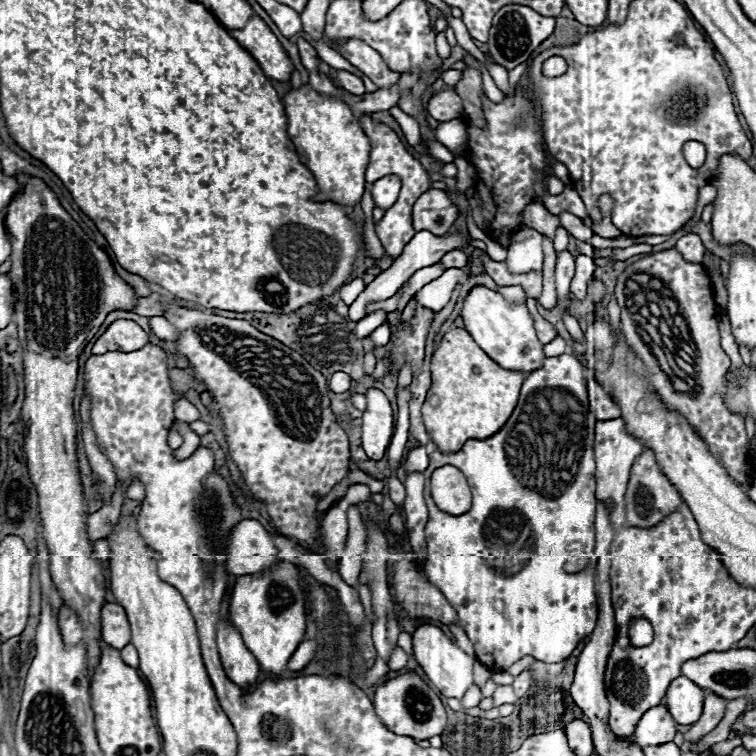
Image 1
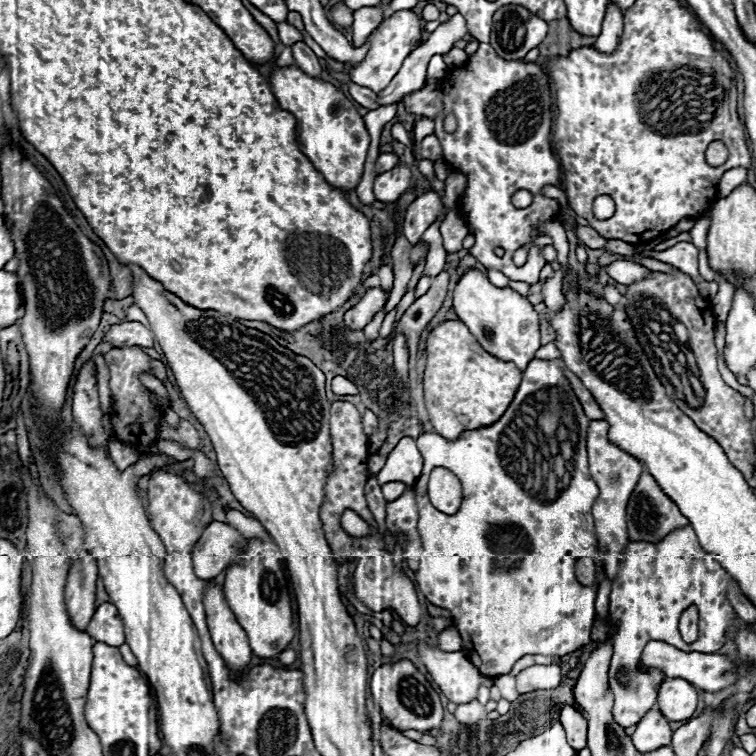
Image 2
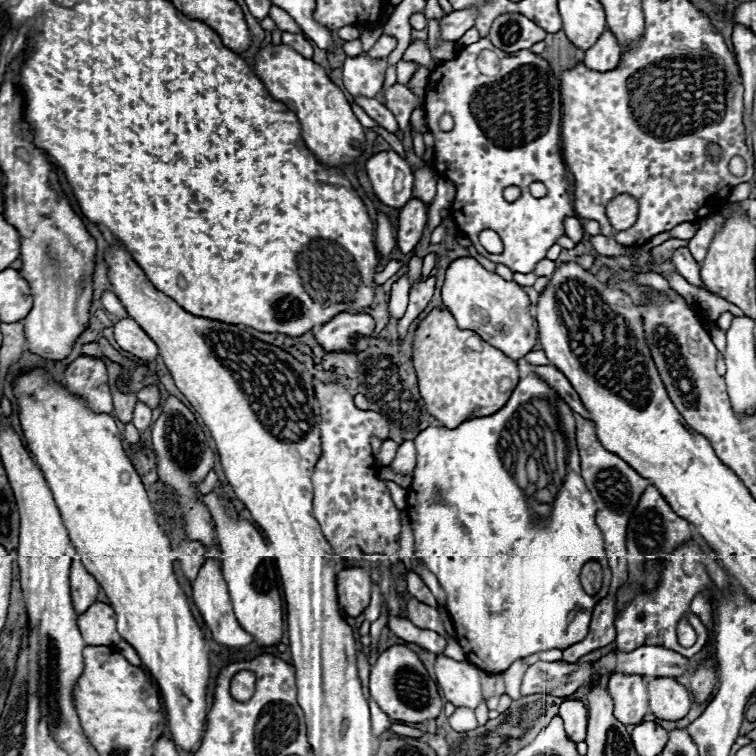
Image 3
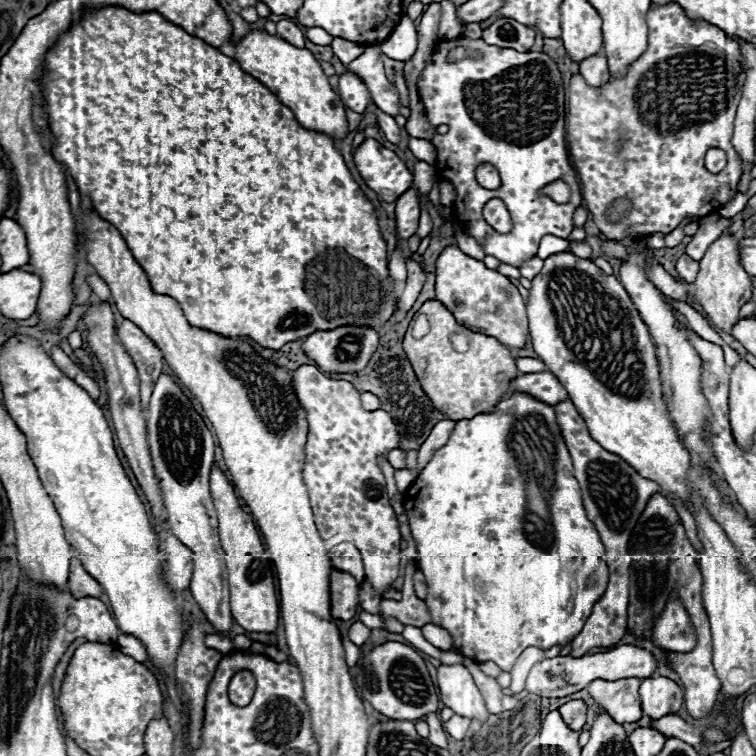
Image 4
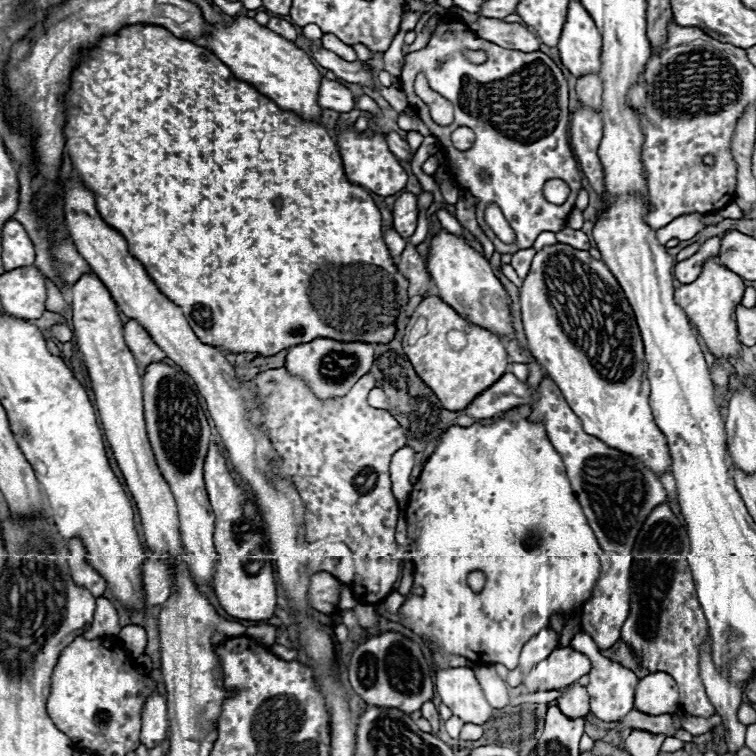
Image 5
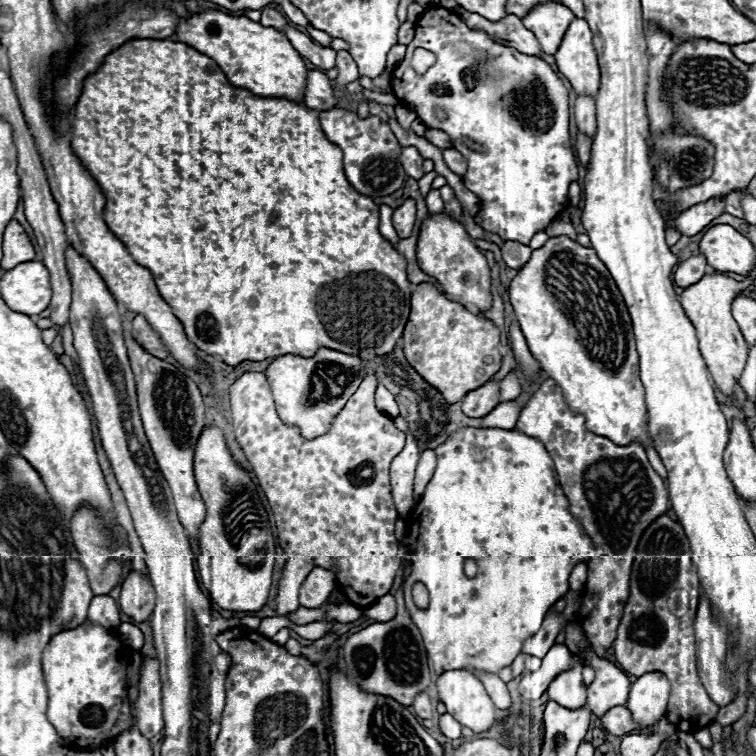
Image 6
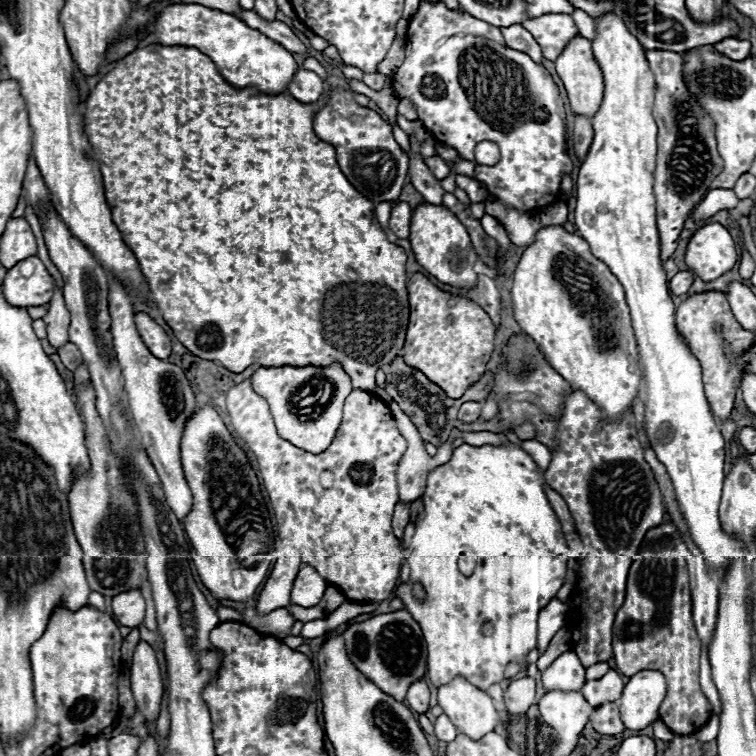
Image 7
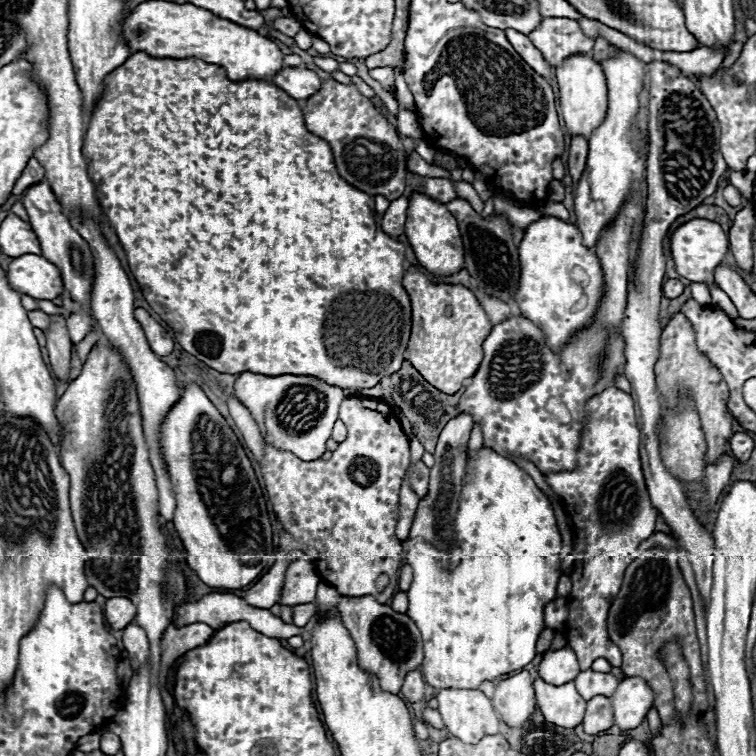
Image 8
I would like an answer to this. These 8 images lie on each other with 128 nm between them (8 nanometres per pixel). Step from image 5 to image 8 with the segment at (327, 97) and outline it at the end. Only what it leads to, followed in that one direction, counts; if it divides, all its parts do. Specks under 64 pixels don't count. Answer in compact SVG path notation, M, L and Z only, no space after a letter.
M302 66L282 68L272 76L272 82L296 100L306 100L308 96L312 96L312 92L316 92L316 88L320 88L320 78L316 76L316 72Z

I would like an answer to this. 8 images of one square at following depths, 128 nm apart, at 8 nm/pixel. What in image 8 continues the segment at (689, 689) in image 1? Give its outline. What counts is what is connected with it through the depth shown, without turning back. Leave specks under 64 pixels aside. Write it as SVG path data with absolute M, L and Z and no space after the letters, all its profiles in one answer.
M638 676L624 678L618 684L616 692L610 696L610 702L614 708L614 724L622 732L640 726L648 710L652 708L652 700L654 700L654 694L642 678Z

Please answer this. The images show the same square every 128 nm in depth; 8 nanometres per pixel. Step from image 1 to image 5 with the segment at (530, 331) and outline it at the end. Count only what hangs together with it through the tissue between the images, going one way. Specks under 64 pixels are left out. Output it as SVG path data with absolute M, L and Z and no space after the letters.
M440 230L430 242L426 264L438 288L438 296L446 304L450 304L456 312L460 312L460 316L464 316L476 326L492 330L498 336L502 334L514 336L512 318L508 312L508 296L500 280L494 276L490 262L480 252L476 252L472 246L468 246L462 236Z

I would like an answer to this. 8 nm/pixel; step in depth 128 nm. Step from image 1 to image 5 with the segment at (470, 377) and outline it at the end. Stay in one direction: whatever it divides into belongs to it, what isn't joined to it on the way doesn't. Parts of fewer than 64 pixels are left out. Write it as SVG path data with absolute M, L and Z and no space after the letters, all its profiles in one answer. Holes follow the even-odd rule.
M424 296L410 316L410 326L424 316L428 322L428 334L422 336L414 346L404 344L404 352L410 358L418 376L436 392L438 400L448 410L464 410L484 388L490 388L508 366L508 354L496 334L464 320L452 306L442 302L438 296ZM450 330L460 330L466 334L468 344L462 350L452 350L446 336Z

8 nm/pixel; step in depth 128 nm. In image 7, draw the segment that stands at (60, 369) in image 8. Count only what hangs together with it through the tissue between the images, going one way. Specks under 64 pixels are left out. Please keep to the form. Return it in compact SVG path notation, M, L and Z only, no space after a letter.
M58 288L50 300L50 308L48 308L48 314L44 316L44 322L46 322L46 330L48 330L48 342L52 344L52 348L60 350L68 342L70 312L66 310L62 292Z

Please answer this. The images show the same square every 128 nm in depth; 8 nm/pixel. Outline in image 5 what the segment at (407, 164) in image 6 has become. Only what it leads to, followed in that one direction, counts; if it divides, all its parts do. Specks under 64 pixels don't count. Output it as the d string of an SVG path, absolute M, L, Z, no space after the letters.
M388 132L388 146L394 152L394 156L402 162L412 162L412 150L406 140L402 140L396 132Z

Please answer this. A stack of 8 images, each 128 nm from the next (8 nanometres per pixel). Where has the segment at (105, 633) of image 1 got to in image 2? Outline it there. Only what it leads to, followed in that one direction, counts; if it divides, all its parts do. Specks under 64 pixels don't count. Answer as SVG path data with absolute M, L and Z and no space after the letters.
M110 602L100 604L96 608L96 612L94 612L94 616L92 616L86 632L96 642L104 642L108 646L120 646L120 644L124 644L124 628L122 628L118 610Z

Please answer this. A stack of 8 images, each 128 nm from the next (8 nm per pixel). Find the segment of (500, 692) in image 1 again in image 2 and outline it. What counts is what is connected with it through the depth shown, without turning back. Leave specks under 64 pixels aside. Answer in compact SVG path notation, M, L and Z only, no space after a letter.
M502 674L502 676L496 676L494 678L494 684L502 690L502 696L510 702L514 702L520 694L516 692L516 676L512 674Z

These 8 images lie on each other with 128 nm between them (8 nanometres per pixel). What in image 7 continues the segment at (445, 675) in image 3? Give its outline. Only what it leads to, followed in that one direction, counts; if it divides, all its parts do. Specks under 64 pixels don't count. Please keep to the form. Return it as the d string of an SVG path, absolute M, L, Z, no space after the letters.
M456 678L452 684L440 686L438 704L452 720L458 734L466 734L472 740L480 740L498 724L498 712L492 698L466 680Z

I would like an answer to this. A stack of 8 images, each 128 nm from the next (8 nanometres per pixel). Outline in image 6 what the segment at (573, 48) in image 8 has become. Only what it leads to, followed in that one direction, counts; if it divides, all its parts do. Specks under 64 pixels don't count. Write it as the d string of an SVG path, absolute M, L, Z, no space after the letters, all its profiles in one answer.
M552 2L536 6L532 12L528 12L526 18L522 18L524 26L536 34L546 54L556 54L572 20L574 14L568 8L564 8L564 4Z

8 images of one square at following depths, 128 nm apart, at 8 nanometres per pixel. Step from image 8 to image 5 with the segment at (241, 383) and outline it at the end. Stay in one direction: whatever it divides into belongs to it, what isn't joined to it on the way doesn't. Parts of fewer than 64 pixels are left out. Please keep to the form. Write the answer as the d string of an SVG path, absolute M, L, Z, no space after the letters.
M312 340L308 344L298 344L290 348L284 360L284 368L306 382L310 392L318 400L340 398L350 392L350 388L360 380L360 376L368 374L374 362L374 346L372 344L340 344L336 340Z

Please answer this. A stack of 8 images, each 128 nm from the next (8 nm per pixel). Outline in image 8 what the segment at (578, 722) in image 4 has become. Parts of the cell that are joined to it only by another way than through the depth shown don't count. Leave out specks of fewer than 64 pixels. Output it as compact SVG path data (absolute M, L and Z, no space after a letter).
M564 646L552 652L544 652L542 662L538 666L538 674L548 684L566 684L578 676L580 668L576 662L576 654Z

